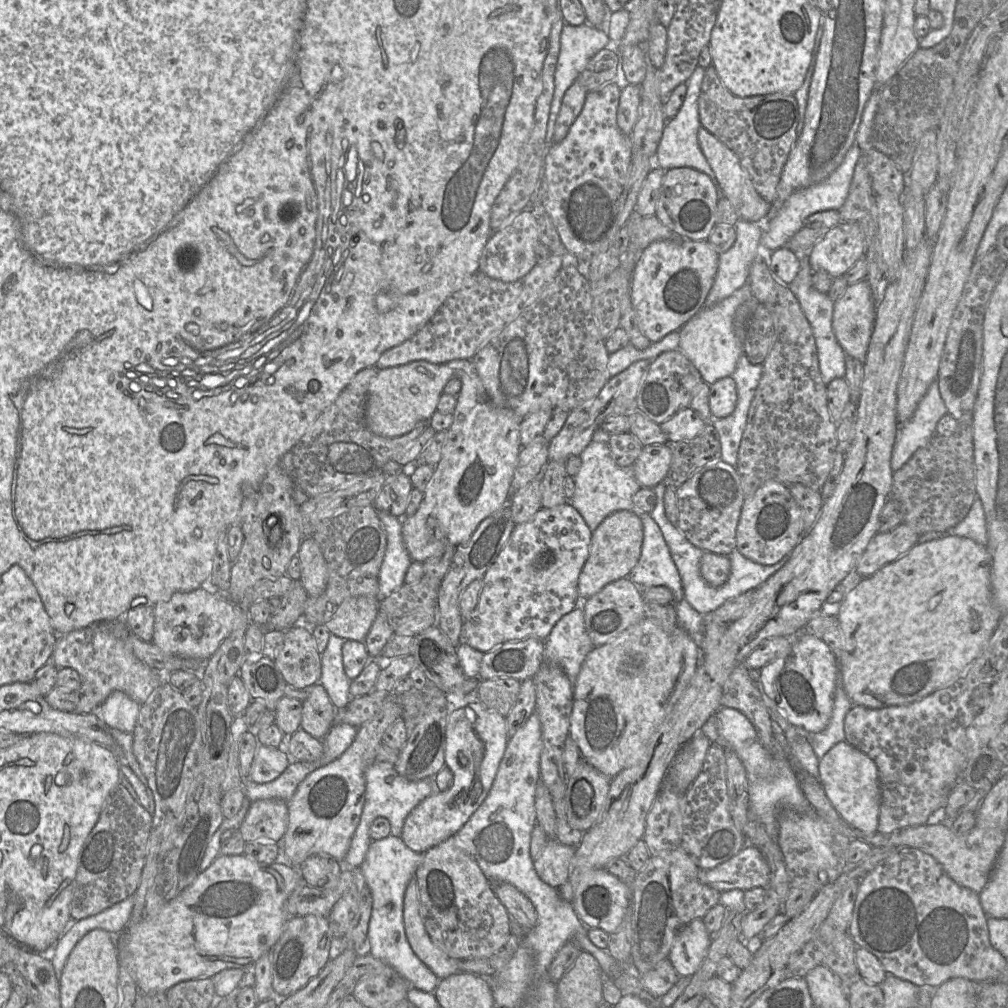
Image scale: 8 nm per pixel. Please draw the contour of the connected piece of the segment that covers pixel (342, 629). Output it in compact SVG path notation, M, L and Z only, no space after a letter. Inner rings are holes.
M352 597L345 600L323 625L343 639L364 641L379 611L377 598Z

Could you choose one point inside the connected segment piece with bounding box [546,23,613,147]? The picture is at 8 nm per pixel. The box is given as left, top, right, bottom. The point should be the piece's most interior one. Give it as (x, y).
(578, 44)

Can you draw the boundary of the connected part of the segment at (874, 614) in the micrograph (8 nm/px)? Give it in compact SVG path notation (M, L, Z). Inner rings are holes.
M946 536L940 539L916 543L907 553L885 565L869 577L864 577L838 606L837 620L844 635L844 649L838 660L838 672L843 679L843 688L854 705L870 708L901 706L917 701L939 689L953 684L967 670L987 645L997 628L1002 613L996 606L990 582L990 554L986 546L961 536Z

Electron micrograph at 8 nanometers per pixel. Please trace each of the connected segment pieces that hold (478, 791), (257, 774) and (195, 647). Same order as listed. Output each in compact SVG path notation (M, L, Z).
M475 696L453 699L445 745L445 766L453 773L453 783L446 791L433 792L407 816L401 838L409 849L423 854L463 827L489 794L508 740L506 717L485 707Z
M258 745L249 774L256 783L268 783L278 778L288 767L292 758L283 748Z
M204 588L177 592L168 601L155 604L152 643L167 654L207 661L234 629L236 607L228 597Z

